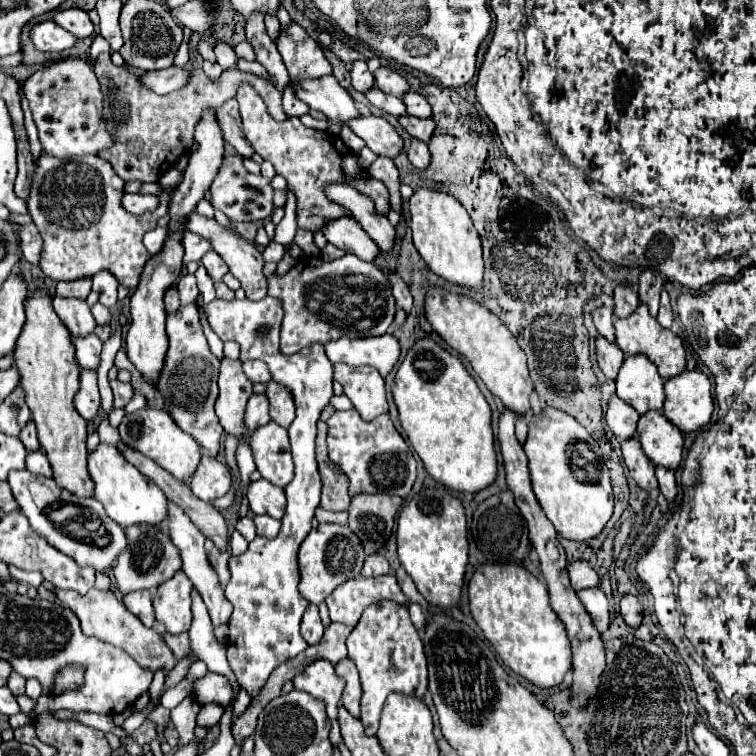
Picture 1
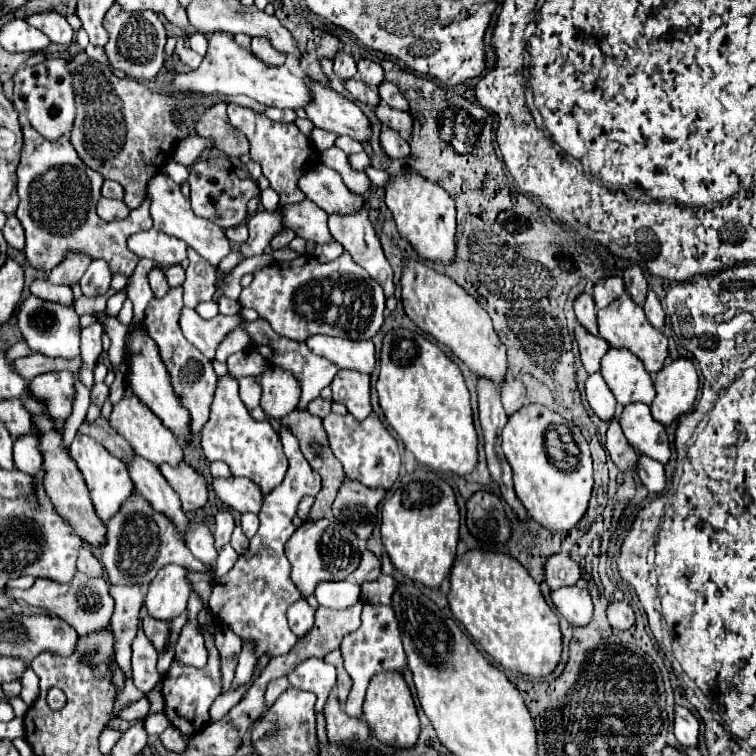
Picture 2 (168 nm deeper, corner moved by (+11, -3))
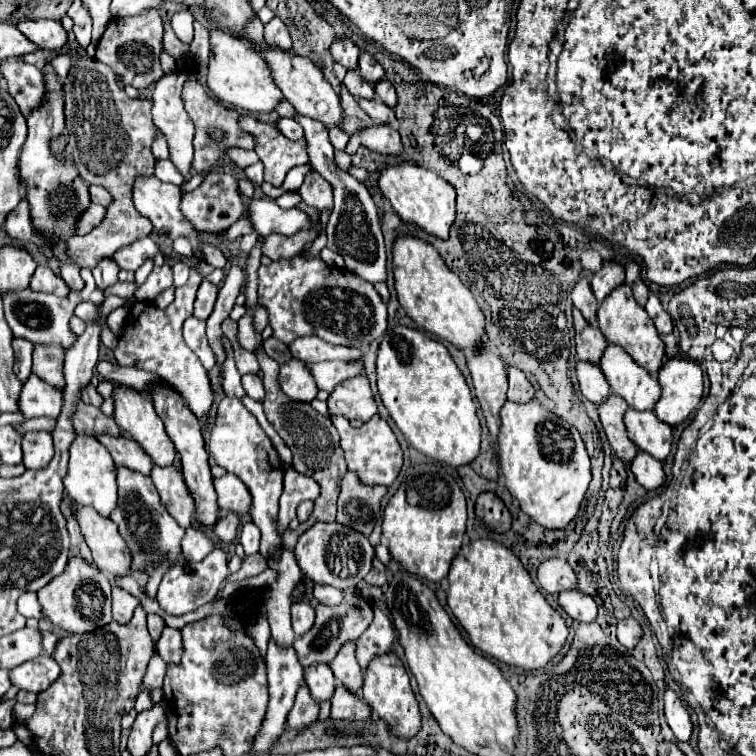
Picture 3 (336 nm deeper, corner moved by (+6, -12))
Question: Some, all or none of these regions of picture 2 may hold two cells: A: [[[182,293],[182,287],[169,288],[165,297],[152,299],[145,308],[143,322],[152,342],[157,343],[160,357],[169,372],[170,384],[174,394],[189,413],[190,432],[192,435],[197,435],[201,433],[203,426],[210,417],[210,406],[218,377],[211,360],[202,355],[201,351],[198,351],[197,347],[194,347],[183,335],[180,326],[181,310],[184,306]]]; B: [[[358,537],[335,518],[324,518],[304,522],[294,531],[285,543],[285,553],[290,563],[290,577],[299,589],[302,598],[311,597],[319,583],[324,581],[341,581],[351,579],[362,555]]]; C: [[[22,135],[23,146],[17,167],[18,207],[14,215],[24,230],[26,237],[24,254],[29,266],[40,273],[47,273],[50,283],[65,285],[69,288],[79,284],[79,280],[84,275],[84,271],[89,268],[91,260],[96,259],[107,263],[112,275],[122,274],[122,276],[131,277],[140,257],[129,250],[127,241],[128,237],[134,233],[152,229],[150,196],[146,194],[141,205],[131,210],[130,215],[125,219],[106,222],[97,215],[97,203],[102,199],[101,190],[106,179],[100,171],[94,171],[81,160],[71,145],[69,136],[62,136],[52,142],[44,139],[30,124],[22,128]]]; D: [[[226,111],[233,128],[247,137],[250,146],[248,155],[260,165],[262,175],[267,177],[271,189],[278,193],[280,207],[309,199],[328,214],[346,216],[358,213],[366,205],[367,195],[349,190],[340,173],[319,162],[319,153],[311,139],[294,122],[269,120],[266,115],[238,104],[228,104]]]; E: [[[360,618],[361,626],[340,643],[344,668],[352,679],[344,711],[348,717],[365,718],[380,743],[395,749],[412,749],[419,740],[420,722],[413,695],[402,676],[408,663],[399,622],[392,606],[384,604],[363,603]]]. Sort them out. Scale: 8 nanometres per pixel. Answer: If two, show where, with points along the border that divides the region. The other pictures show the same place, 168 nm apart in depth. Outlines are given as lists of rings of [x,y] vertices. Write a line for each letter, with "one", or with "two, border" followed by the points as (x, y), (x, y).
A: one
B: one
C: two, border (91, 259), (83, 252), (71, 252), (48, 274)
D: two, border (318, 161), (312, 163), (297, 180), (297, 185), (306, 198)
E: two, border (401, 674), (389, 670), (376, 674), (368, 682), (362, 702), (363, 717)

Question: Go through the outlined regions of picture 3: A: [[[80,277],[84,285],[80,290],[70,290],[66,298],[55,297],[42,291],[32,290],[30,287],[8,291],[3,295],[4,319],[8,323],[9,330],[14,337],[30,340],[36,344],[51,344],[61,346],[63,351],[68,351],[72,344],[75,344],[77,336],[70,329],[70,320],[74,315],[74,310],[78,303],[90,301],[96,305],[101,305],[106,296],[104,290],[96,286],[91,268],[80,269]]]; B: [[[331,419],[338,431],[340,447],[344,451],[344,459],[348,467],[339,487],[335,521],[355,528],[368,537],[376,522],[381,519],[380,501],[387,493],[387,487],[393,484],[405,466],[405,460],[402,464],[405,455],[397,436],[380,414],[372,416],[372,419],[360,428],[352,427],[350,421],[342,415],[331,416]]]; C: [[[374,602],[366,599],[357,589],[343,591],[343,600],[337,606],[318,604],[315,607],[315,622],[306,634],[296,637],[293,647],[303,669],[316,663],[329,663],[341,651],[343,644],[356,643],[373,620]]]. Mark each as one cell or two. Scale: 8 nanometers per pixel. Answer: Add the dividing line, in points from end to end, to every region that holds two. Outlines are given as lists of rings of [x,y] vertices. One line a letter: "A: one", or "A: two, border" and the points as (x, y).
A: one
B: two, border (348, 470), (352, 470), (364, 483), (379, 483), (386, 487)
C: one

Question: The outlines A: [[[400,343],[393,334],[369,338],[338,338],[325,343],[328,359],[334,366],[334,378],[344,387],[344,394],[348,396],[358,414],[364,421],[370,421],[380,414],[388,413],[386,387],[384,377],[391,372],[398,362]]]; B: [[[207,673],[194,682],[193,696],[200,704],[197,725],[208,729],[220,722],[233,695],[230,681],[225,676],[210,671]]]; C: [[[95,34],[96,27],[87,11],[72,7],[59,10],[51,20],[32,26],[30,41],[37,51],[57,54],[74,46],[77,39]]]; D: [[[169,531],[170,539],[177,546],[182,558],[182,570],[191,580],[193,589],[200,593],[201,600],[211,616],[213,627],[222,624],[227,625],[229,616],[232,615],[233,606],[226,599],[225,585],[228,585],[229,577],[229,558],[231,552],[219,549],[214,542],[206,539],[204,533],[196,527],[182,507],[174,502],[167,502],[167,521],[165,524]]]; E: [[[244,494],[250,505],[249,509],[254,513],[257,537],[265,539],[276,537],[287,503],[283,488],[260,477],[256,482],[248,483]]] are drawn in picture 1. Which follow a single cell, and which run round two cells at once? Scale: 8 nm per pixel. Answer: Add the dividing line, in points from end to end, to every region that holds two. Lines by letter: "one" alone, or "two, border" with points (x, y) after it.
A: two, border (333, 363), (342, 362), (353, 367), (371, 365), (383, 377)
B: two, border (200, 707), (212, 702), (218, 702), (224, 708)
C: two, border (51, 20), (64, 29), (77, 38)
D: two, border (206, 539), (204, 541), (204, 548), (207, 559), (216, 572), (219, 583), (224, 587)
E: two, border (254, 515), (266, 513), (279, 520)

